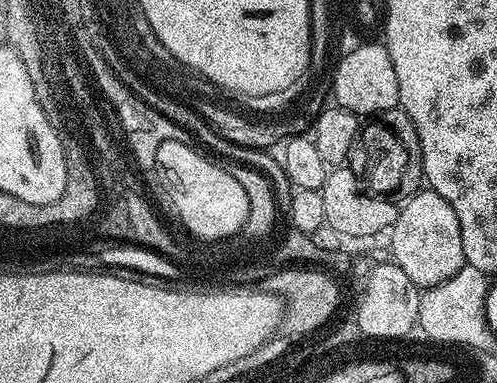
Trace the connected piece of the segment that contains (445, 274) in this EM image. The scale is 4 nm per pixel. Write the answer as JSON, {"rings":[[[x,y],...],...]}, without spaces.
{"rings":[[[424,188],[412,197],[406,198],[400,208],[394,225],[389,230],[393,264],[401,267],[405,275],[421,282],[422,288],[433,288],[437,283],[445,283],[461,271],[465,264],[461,247],[461,223],[453,215],[453,207],[441,199],[432,189]]]}

